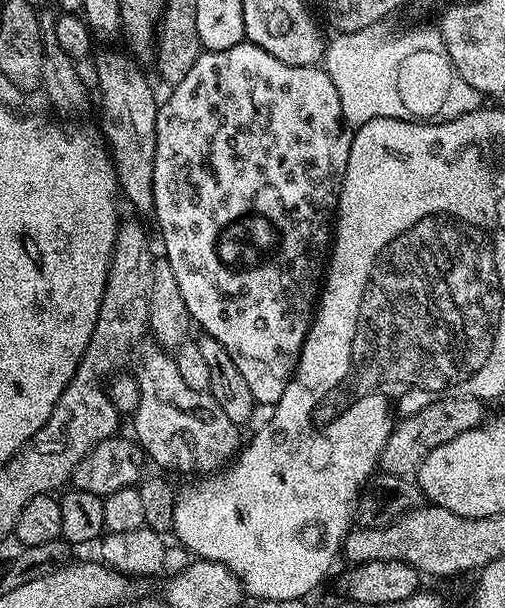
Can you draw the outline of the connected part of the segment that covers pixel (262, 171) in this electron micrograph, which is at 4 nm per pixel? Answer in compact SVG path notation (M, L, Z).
M244 40L227 50L208 50L202 53L196 60L196 64L192 64L191 70L188 71L188 76L184 76L184 80L180 80L180 84L176 84L169 93L170 95L167 96L166 102L164 98L164 101L159 105L158 115L156 116L156 168L154 169L153 217L155 219L158 218L158 226L162 229L162 242L166 245L165 261L169 262L172 272L176 275L176 284L180 284L180 292L184 295L184 304L188 304L188 312L191 319L197 325L198 322L202 325L202 332L205 335L215 338L217 342L224 344L224 348L228 348L228 356L232 356L236 368L240 368L240 376L244 376L244 380L248 383L248 389L252 391L255 403L263 402L269 406L275 406L280 400L280 396L284 396L284 388L288 388L290 377L293 376L294 369L298 367L298 361L310 331L310 324L314 321L316 303L320 298L320 283L324 278L324 267L327 265L328 251L332 246L332 219L336 214L338 192L342 189L344 172L348 168L348 152L350 151L350 140L352 137L340 108L340 92L336 92L336 84L332 84L328 72L321 65L293 66L292 64L284 64L284 60L276 60L276 56L264 52L264 48L260 48L256 43Z

